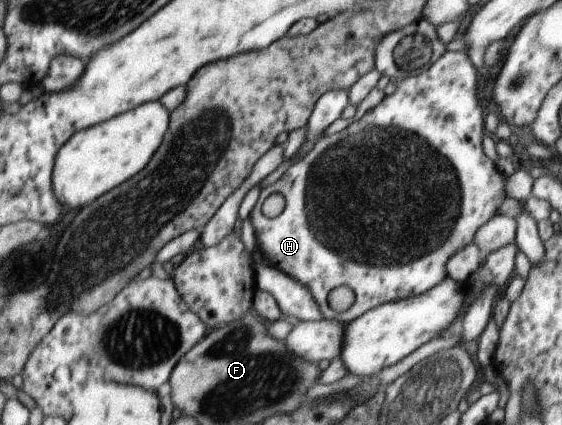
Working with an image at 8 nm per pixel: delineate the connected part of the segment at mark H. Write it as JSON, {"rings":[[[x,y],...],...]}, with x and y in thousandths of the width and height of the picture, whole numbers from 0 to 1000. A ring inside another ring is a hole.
{"rings":[[[794,118],[788,129],[762,153],[756,167],[738,172],[710,188],[705,195],[705,212],[698,224],[681,231],[667,254],[671,261],[689,261],[689,252],[699,252],[696,261],[703,266],[738,266],[731,271],[731,289],[763,289],[763,294],[728,294],[728,299],[710,299],[710,294],[692,294],[692,299],[657,299],[639,318],[617,318],[614,327],[600,332],[601,315],[573,320],[560,346],[555,346],[534,376],[528,376],[504,412],[496,426],[486,435],[472,440],[463,449],[461,468],[448,492],[445,513],[454,536],[456,567],[464,581],[468,605],[479,614],[479,626],[491,635],[504,638],[543,671],[550,680],[560,713],[568,720],[575,746],[584,753],[623,755],[646,746],[658,727],[673,725],[676,718],[730,701],[731,696],[749,696],[751,689],[763,687],[774,671],[781,671],[794,656],[792,621],[795,612],[813,595],[817,586],[831,581],[842,569],[842,558],[851,548],[851,539],[870,515],[879,515],[884,487],[891,482],[902,459],[899,459],[899,421],[891,407],[881,402],[877,379],[859,360],[856,351],[856,327],[859,327],[859,252],[849,228],[849,167],[838,153],[836,132],[829,122],[808,122]],[[486,454],[498,454],[507,466],[507,487],[502,501],[488,513],[477,513],[464,499],[468,473]],[[614,671],[632,685],[632,713],[625,727],[610,736],[596,736],[582,718],[582,694],[589,680]]]}

